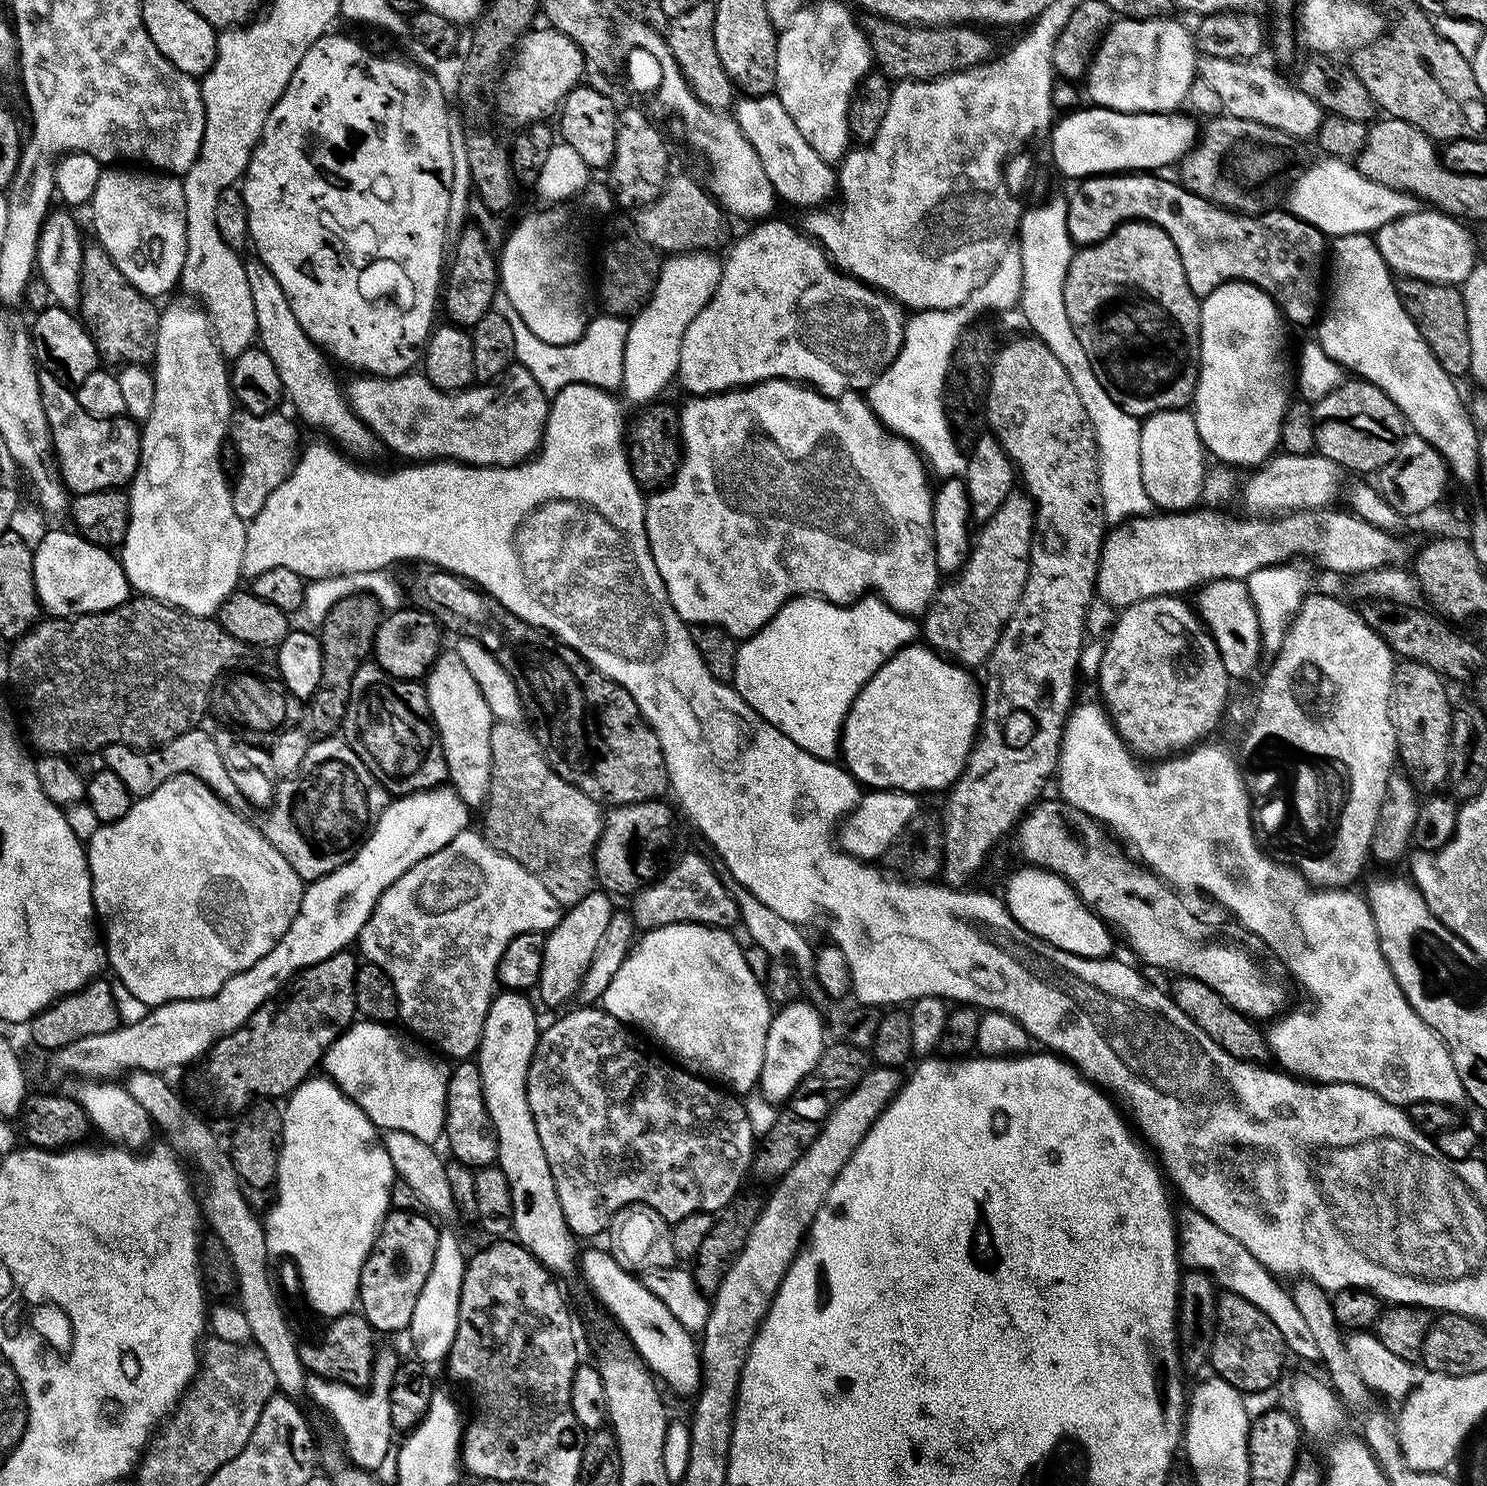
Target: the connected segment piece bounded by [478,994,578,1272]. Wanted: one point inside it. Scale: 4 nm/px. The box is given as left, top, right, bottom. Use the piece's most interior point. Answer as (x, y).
(509, 1037)

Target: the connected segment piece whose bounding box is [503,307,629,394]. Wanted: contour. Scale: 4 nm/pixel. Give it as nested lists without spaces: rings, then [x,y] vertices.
[[[505,307],[503,314],[514,330],[516,360],[532,375],[534,382],[542,386],[544,392],[555,394],[571,384],[593,384],[605,390],[616,390],[624,384],[624,347],[629,326],[625,317],[593,315],[580,339],[572,344],[547,344],[542,342],[542,338],[530,334],[526,322],[518,318],[518,310]]]

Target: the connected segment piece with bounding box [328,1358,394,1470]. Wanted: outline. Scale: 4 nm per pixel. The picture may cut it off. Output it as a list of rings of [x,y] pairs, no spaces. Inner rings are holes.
[[[377,1359],[374,1364],[374,1371],[371,1373],[372,1392],[368,1392],[365,1396],[359,1396],[352,1388],[340,1388],[336,1392],[336,1396],[332,1396],[328,1400],[328,1408],[336,1415],[336,1420],[340,1424],[344,1424],[344,1436],[357,1448],[360,1453],[357,1454],[355,1463],[363,1469],[376,1470],[376,1467],[384,1460],[384,1444],[388,1444],[394,1435],[392,1419],[390,1418],[390,1406],[388,1405],[388,1389],[391,1385],[394,1375],[394,1364],[388,1360]]]

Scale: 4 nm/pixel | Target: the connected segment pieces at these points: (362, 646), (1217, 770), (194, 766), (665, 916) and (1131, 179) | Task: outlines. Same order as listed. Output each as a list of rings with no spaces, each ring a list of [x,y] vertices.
[[[356,594],[350,603],[341,602],[332,609],[332,644],[325,643],[324,669],[318,682],[318,690],[307,700],[302,712],[302,727],[309,737],[323,738],[341,731],[344,715],[350,702],[350,686],[354,682],[354,674],[361,664],[369,659],[372,650],[372,635],[380,625],[382,611],[376,605],[377,597],[372,594]]]
[[[1099,703],[1097,704],[1098,705],[1084,704],[1081,706],[1081,708],[1080,708],[1080,705],[1078,707],[1075,707],[1070,714],[1070,719],[1068,723],[1065,724],[1064,726],[1064,742],[1060,746],[1060,762],[1058,765],[1058,780],[1060,776],[1060,792],[1061,792],[1061,793],[1059,792],[1059,795],[1062,797],[1065,804],[1071,806],[1073,809],[1075,809],[1075,811],[1077,808],[1078,810],[1077,813],[1083,814],[1085,816],[1092,816],[1093,819],[1099,822],[1103,822],[1105,825],[1107,825],[1109,829],[1111,829],[1111,827],[1117,828],[1117,830],[1120,831],[1121,834],[1124,835],[1125,838],[1128,839],[1129,842],[1132,843],[1133,846],[1136,847],[1138,851],[1140,851],[1140,856],[1145,861],[1142,859],[1140,860],[1143,861],[1143,863],[1147,865],[1147,867],[1151,869],[1152,872],[1157,874],[1157,876],[1159,876],[1160,879],[1163,880],[1165,884],[1177,890],[1185,890],[1184,888],[1197,888],[1198,891],[1205,892],[1205,894],[1208,896],[1213,896],[1213,898],[1216,899],[1217,902],[1220,903],[1221,906],[1224,907],[1225,910],[1228,911],[1229,914],[1232,915],[1234,919],[1236,919],[1233,921],[1235,921],[1235,923],[1239,925],[1239,927],[1243,928],[1244,931],[1253,932],[1253,934],[1255,934],[1256,937],[1259,938],[1263,944],[1265,944],[1269,949],[1271,949],[1273,953],[1275,953],[1281,965],[1283,965],[1283,967],[1287,969],[1287,971],[1290,973],[1291,979],[1293,976],[1293,978],[1296,979],[1297,982],[1300,983],[1301,986],[1304,987],[1306,991],[1308,991],[1308,996],[1310,999],[1312,999],[1312,1001],[1310,1001],[1309,1004],[1304,1004],[1301,1006],[1301,1008],[1294,1009],[1295,1007],[1293,1007],[1291,1010],[1285,1011],[1283,1015],[1281,1015],[1279,1019],[1277,1019],[1275,1023],[1271,1025],[1271,1027],[1273,1026],[1273,1028],[1270,1030],[1267,1029],[1266,1037],[1267,1037],[1267,1043],[1268,1043],[1271,1055],[1274,1058],[1276,1055],[1277,1060],[1282,1064],[1280,1066],[1287,1073],[1300,1077],[1301,1079],[1310,1081],[1311,1083],[1354,1084],[1354,1085],[1360,1085],[1366,1089],[1372,1089],[1374,1090],[1375,1093],[1379,1094],[1380,1097],[1386,1098],[1387,1101],[1390,1101],[1391,1104],[1407,1106],[1409,1104],[1412,1104],[1418,1101],[1430,1101],[1430,1102],[1436,1102],[1436,1103],[1449,1104],[1451,1106],[1459,1105],[1458,1102],[1460,1100],[1463,1101],[1466,1095],[1464,1092],[1464,1087],[1462,1086],[1461,1076],[1458,1074],[1457,1067],[1454,1066],[1454,1062],[1453,1062],[1452,1055],[1450,1054],[1450,1050],[1445,1046],[1444,1040],[1440,1037],[1440,1035],[1438,1035],[1438,1033],[1435,1032],[1434,1029],[1432,1029],[1430,1026],[1426,1026],[1426,1022],[1424,1022],[1422,1018],[1420,1017],[1420,1015],[1418,1015],[1418,1013],[1416,1013],[1415,1010],[1412,1009],[1412,1007],[1410,1006],[1410,1002],[1408,1001],[1407,998],[1405,998],[1402,990],[1398,986],[1398,982],[1396,981],[1396,978],[1394,974],[1392,973],[1392,970],[1390,966],[1388,965],[1388,962],[1386,958],[1384,957],[1382,950],[1380,949],[1380,938],[1378,934],[1376,933],[1376,927],[1374,926],[1374,918],[1372,917],[1372,911],[1370,910],[1370,906],[1368,905],[1367,899],[1365,899],[1365,897],[1361,895],[1361,893],[1359,896],[1358,893],[1352,892],[1356,890],[1341,890],[1338,888],[1321,888],[1319,886],[1313,886],[1309,884],[1308,879],[1304,877],[1304,875],[1300,871],[1298,871],[1296,868],[1293,868],[1292,865],[1285,864],[1281,862],[1279,859],[1273,858],[1271,855],[1269,855],[1269,853],[1265,851],[1265,849],[1262,847],[1262,844],[1261,844],[1262,849],[1260,849],[1260,844],[1258,841],[1256,841],[1256,836],[1258,837],[1258,832],[1257,832],[1257,829],[1254,827],[1254,816],[1252,820],[1252,808],[1250,805],[1248,805],[1248,792],[1250,796],[1250,788],[1249,788],[1249,785],[1246,783],[1245,773],[1242,771],[1242,768],[1240,772],[1239,766],[1236,765],[1235,758],[1232,757],[1231,754],[1228,753],[1226,749],[1219,748],[1219,746],[1216,744],[1208,744],[1212,742],[1204,742],[1204,743],[1201,743],[1199,746],[1183,754],[1177,754],[1171,758],[1165,758],[1159,761],[1159,763],[1157,763],[1155,766],[1152,766],[1152,769],[1150,769],[1149,772],[1147,772],[1146,769],[1139,768],[1139,766],[1136,765],[1137,757],[1133,755],[1133,753],[1130,751],[1129,745],[1125,744],[1124,740],[1120,737],[1119,732],[1117,732],[1116,730],[1116,725],[1112,723],[1107,711],[1105,711],[1105,709],[1101,707]]]
[[[200,726],[194,727],[170,742],[147,750],[132,748],[129,744],[107,744],[102,750],[103,767],[118,774],[118,778],[122,778],[126,790],[130,790],[134,798],[150,795],[154,790],[158,790],[158,786],[162,786],[162,782],[178,774],[197,776],[205,784],[216,786],[216,783],[222,780],[220,755],[216,743],[212,741],[212,732],[203,732],[202,729]]]
[[[684,856],[672,869],[669,867],[659,878],[652,881],[646,888],[641,888],[635,893],[631,901],[630,915],[635,927],[640,930],[649,928],[661,928],[667,924],[707,924],[713,928],[731,930],[740,923],[740,911],[736,905],[736,897],[728,888],[712,873],[712,868],[700,856]]]
[[[1097,174],[1081,179],[1080,184],[1073,190],[1072,196],[1067,197],[1068,202],[1068,233],[1072,239],[1073,245],[1087,246],[1090,244],[1101,244],[1108,235],[1120,224],[1126,224],[1129,220],[1145,220],[1148,224],[1158,226],[1162,230],[1166,230],[1166,234],[1170,234],[1170,238],[1174,242],[1174,246],[1178,250],[1178,258],[1182,258],[1182,270],[1186,270],[1186,282],[1190,282],[1190,290],[1194,290],[1197,298],[1203,298],[1213,292],[1218,286],[1227,284],[1230,280],[1245,280],[1247,284],[1254,286],[1267,292],[1276,304],[1280,307],[1281,313],[1289,325],[1292,324],[1308,324],[1317,319],[1322,312],[1322,297],[1326,292],[1326,237],[1323,232],[1318,231],[1312,224],[1308,224],[1305,220],[1300,220],[1297,216],[1292,215],[1287,210],[1281,212],[1261,211],[1259,214],[1237,214],[1229,212],[1226,208],[1220,208],[1217,204],[1212,204],[1206,198],[1202,198],[1193,192],[1187,192],[1184,185],[1175,179],[1163,180],[1160,174]]]

